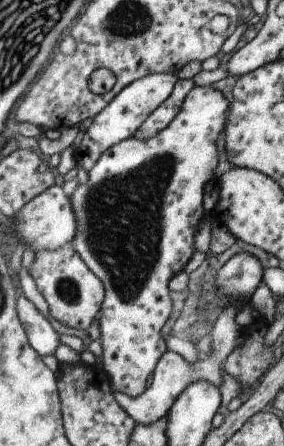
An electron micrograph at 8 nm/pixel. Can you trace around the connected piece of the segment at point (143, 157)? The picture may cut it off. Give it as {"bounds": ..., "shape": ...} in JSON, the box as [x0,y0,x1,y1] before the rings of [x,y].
{"bounds":[68,87,227,397],"shape":[[[192,87],[188,94],[184,97],[178,114],[168,123],[166,128],[156,133],[154,137],[147,141],[139,141],[136,137],[128,137],[121,140],[111,147],[108,147],[96,159],[90,170],[86,171],[87,179],[85,183],[78,183],[74,190],[68,195],[69,205],[75,215],[75,233],[70,241],[72,250],[82,259],[82,262],[92,271],[92,274],[99,278],[103,286],[103,299],[100,305],[100,314],[98,314],[98,324],[100,331],[100,345],[101,345],[101,370],[106,373],[109,386],[112,391],[122,392],[129,397],[138,397],[146,395],[149,389],[146,389],[155,367],[156,361],[166,351],[162,337],[159,330],[164,326],[166,318],[170,314],[170,297],[168,297],[168,281],[177,272],[182,271],[184,264],[188,261],[190,256],[194,254],[195,248],[193,241],[195,240],[194,232],[201,226],[201,222],[205,216],[209,216],[202,210],[202,189],[208,180],[213,178],[214,168],[218,164],[216,154],[216,138],[223,132],[223,124],[225,123],[225,115],[227,114],[227,101],[220,91],[214,90],[211,87]]]}

